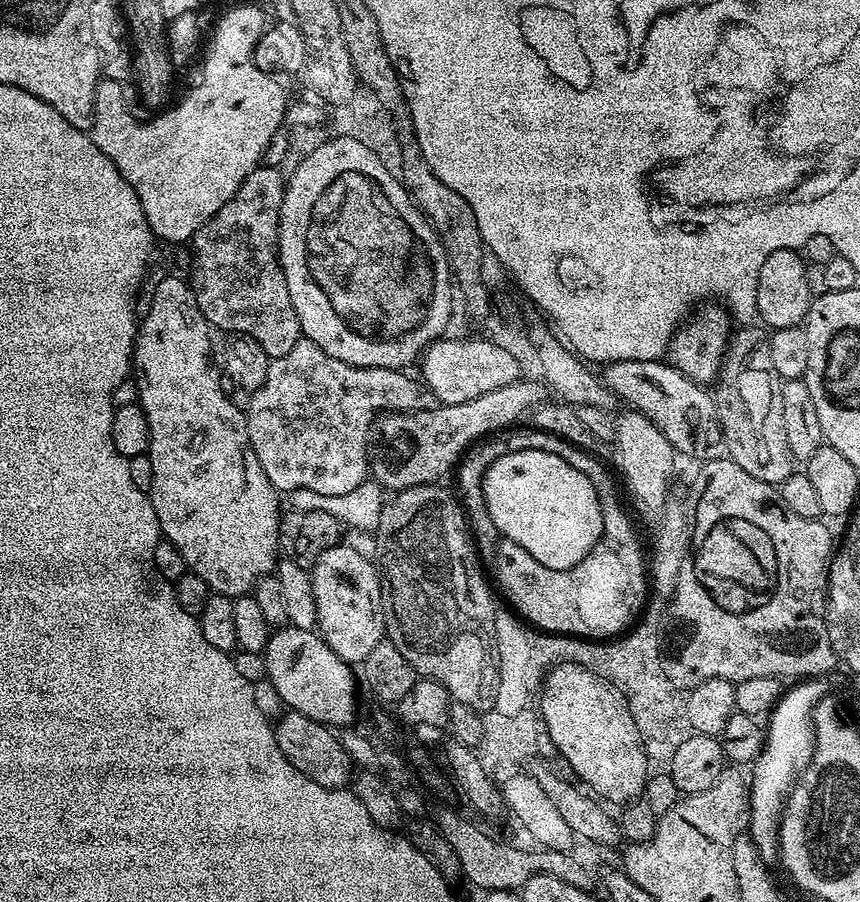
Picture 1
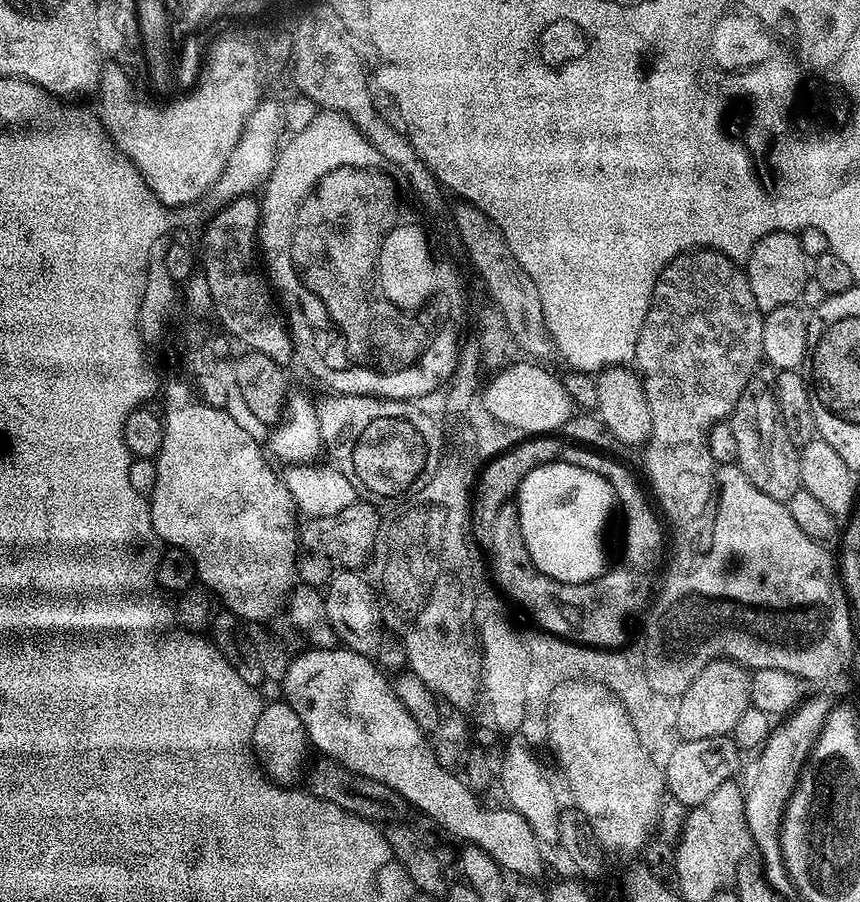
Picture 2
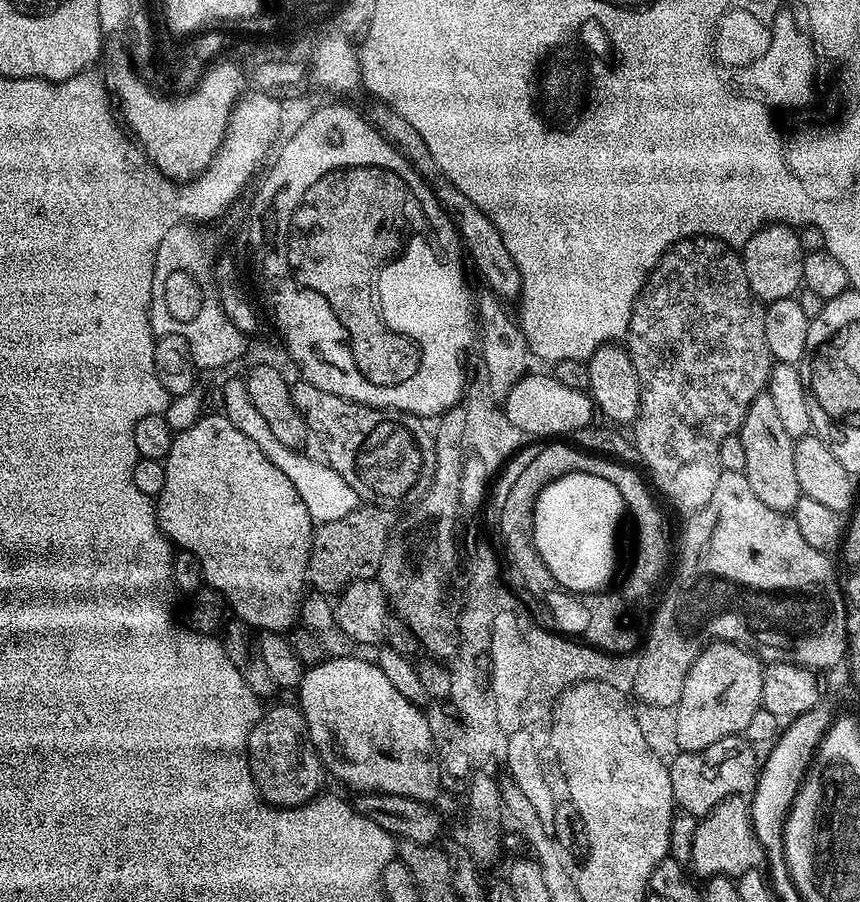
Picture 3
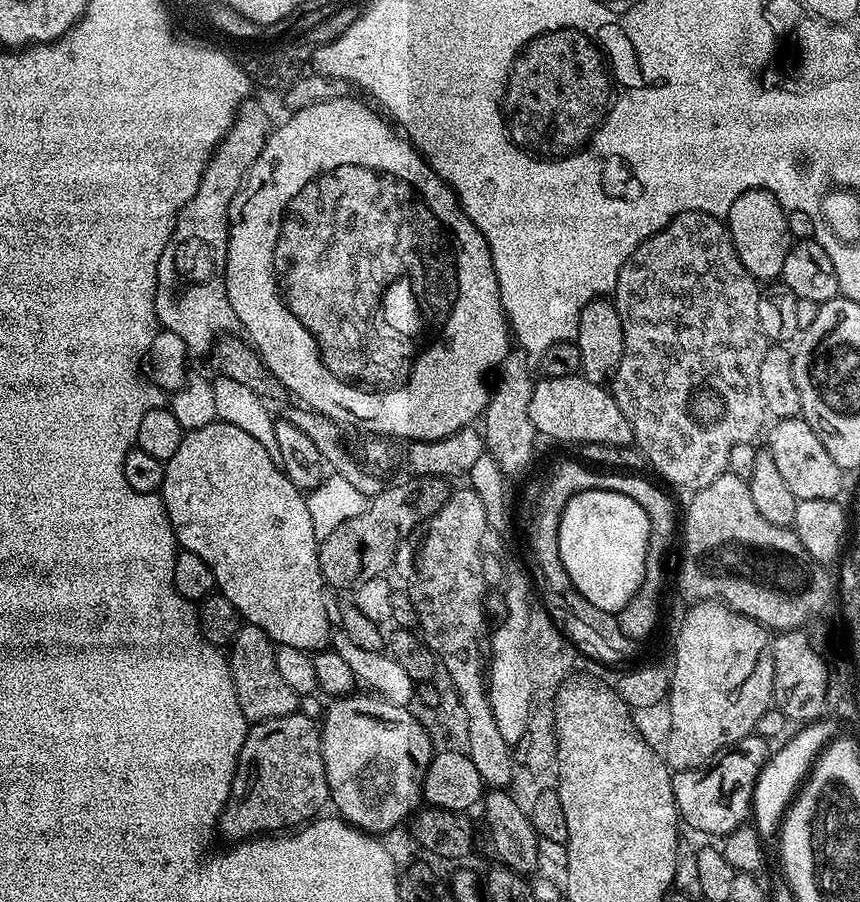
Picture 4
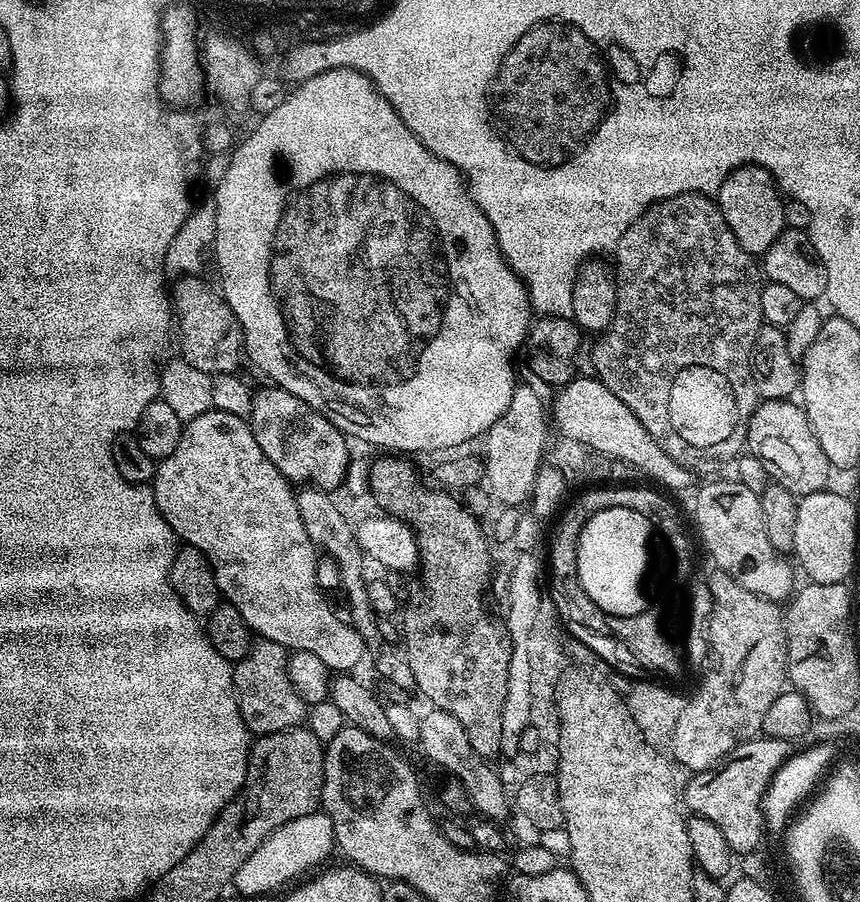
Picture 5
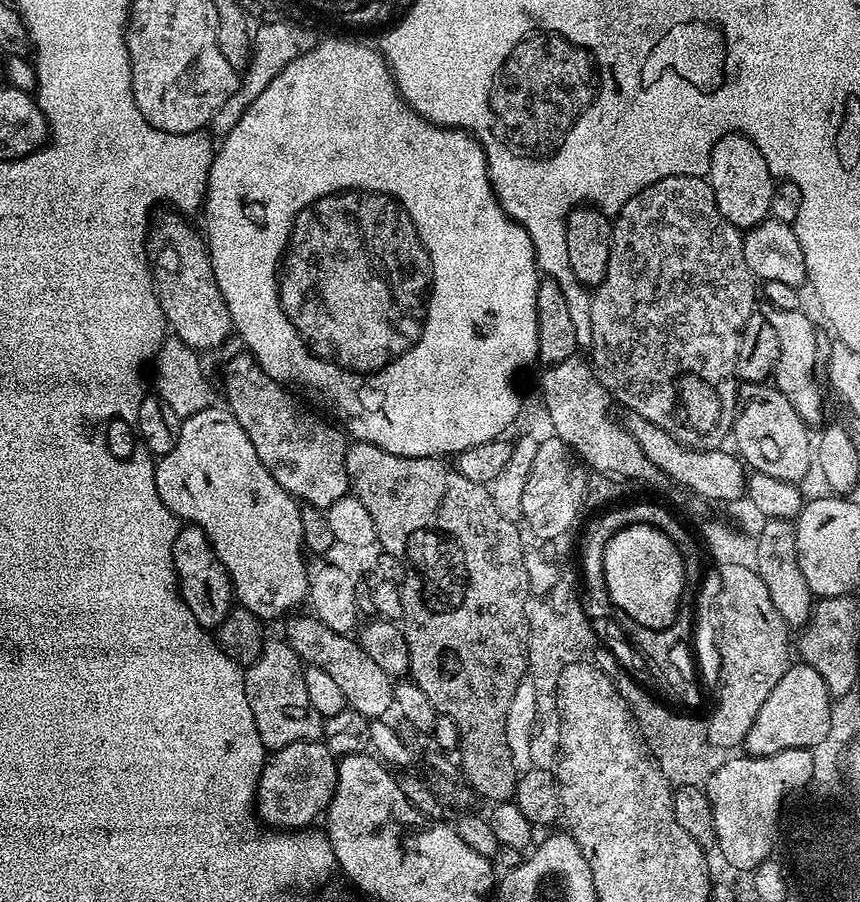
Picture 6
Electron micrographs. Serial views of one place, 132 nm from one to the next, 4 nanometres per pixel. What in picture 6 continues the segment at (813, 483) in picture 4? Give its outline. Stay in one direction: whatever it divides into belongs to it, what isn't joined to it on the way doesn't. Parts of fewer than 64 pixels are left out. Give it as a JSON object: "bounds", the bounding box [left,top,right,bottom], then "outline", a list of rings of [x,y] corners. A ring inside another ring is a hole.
{"bounds":[730,382,814,482],"outline":[[[744,382],[739,385],[738,400],[740,405],[730,436],[733,441],[736,439],[735,451],[741,461],[752,472],[770,474],[770,478],[782,478],[793,482],[803,481],[814,464],[814,440],[813,437],[812,440],[808,437],[809,425],[800,417],[798,410],[790,406],[786,394],[782,394],[768,382]]]}

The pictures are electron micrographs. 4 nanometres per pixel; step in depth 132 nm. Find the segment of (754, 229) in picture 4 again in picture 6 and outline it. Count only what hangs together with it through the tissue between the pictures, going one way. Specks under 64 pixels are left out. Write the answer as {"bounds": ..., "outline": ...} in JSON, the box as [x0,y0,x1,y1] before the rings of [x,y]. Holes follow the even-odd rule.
{"bounds":[706,132,774,230],"outline":[[[726,132],[722,138],[718,138],[712,147],[710,170],[706,179],[714,190],[718,210],[726,222],[747,230],[769,219],[774,177],[766,166],[766,158],[762,158],[758,146],[754,146],[749,136],[743,136],[740,132]]]}

